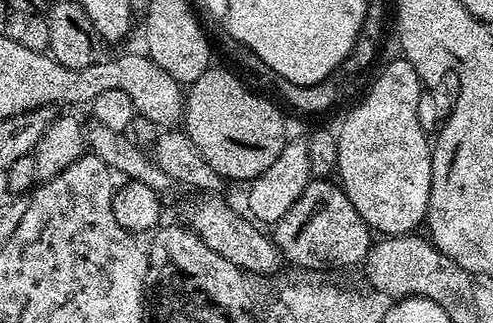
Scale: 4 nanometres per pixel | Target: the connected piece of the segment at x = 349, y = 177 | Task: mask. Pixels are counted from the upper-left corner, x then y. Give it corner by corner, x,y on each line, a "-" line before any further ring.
404,59
390,61
378,73
378,78
370,85
366,98
342,121
342,130
337,130
338,172
340,182
352,207
360,211
360,219
368,223
378,235
410,235
417,225
426,220
428,195
432,183
432,163
430,162
431,142
428,134
420,127
416,119
416,103
424,91
424,82
416,75
412,63

